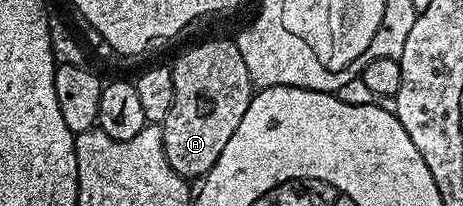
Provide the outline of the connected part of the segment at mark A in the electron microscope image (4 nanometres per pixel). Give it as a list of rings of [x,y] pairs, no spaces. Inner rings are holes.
[[[233,39],[201,41],[191,46],[186,53],[179,54],[171,68],[175,79],[175,103],[171,103],[171,111],[163,123],[163,147],[167,163],[171,163],[174,171],[183,178],[201,179],[211,171],[211,167],[215,167],[219,155],[223,155],[223,147],[227,147],[231,135],[235,135],[235,127],[239,127],[243,115],[247,115],[255,86],[247,75],[247,63],[243,63],[243,55],[239,55],[239,47]]]

